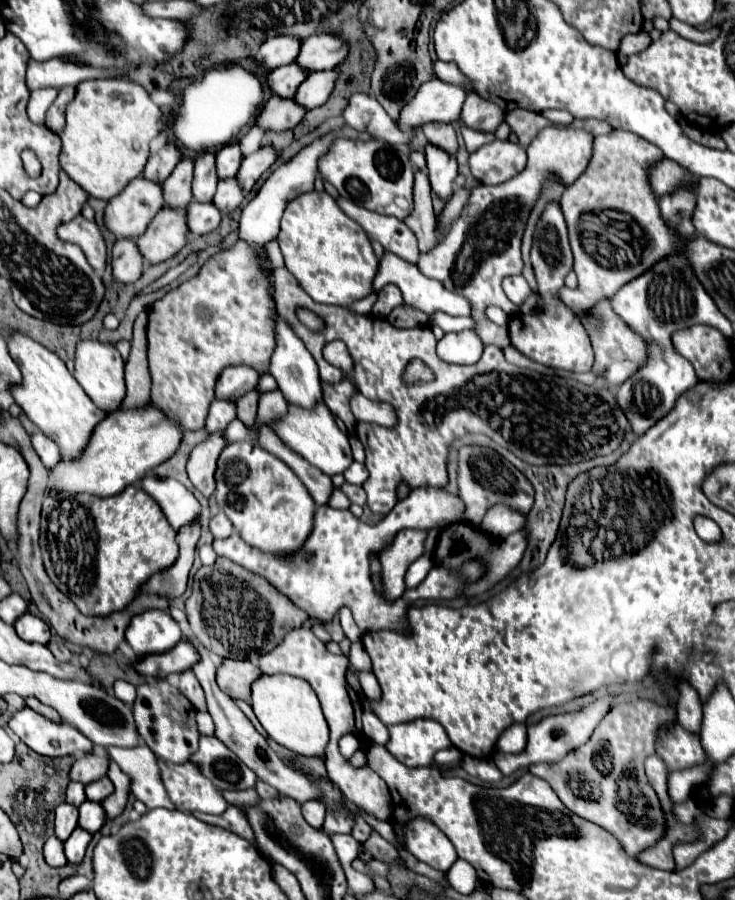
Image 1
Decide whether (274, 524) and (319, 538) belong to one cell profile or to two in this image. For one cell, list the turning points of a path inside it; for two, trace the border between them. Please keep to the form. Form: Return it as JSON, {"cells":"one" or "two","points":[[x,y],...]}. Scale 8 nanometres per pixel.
{"cells":"two","points":[[288,558],[294,556],[307,543],[308,537],[310,536],[310,533],[312,533],[312,529],[314,528],[314,515],[317,509]]}

